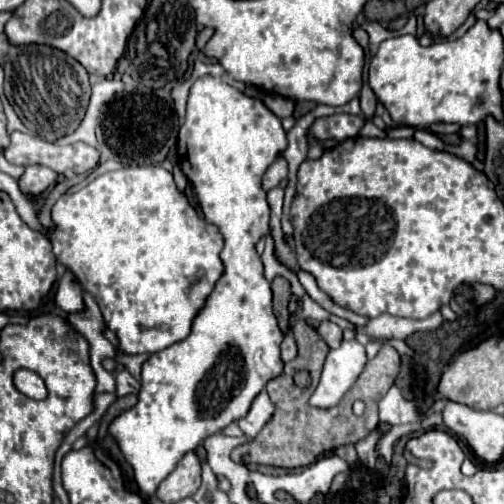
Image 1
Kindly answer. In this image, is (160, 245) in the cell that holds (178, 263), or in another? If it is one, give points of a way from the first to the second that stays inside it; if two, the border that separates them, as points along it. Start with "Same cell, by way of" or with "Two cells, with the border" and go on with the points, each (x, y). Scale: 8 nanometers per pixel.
Same cell, by way of (169, 255)

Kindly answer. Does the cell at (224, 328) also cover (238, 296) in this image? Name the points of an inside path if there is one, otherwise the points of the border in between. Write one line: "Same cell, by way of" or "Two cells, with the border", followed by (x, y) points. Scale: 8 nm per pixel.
Same cell, by way of (227, 312)

